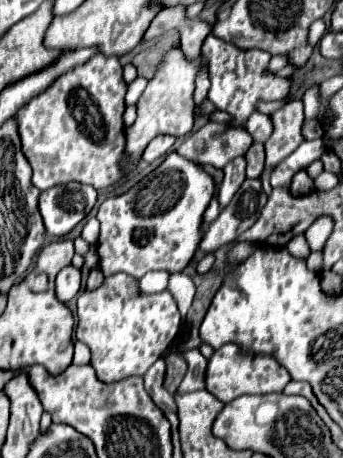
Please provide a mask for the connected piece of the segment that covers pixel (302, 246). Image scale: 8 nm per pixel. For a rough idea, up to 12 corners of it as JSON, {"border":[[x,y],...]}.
{"border":[[304,236],[292,238],[286,250],[306,260],[310,254]]}

